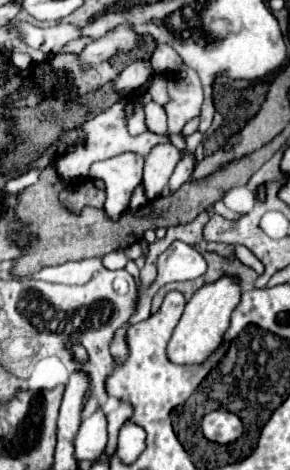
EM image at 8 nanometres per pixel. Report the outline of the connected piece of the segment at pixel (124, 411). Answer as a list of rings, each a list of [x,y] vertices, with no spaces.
[[[124,404],[118,406],[114,412],[108,414],[108,454],[114,454],[116,450],[116,434],[120,432],[120,426],[128,420],[132,414],[132,406]]]

